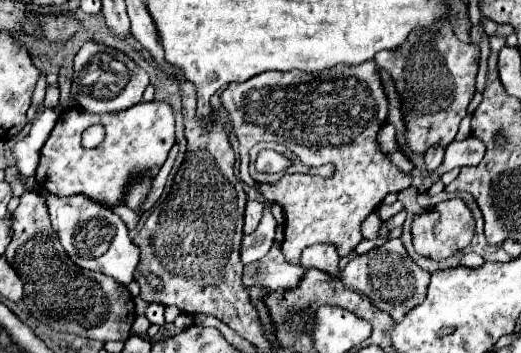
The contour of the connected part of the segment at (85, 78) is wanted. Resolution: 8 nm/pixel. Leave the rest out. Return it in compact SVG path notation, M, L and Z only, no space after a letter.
M89 40L81 46L73 60L73 98L79 106L93 114L115 114L141 102L145 88L149 86L149 74L137 66L125 52L109 48L101 42Z

